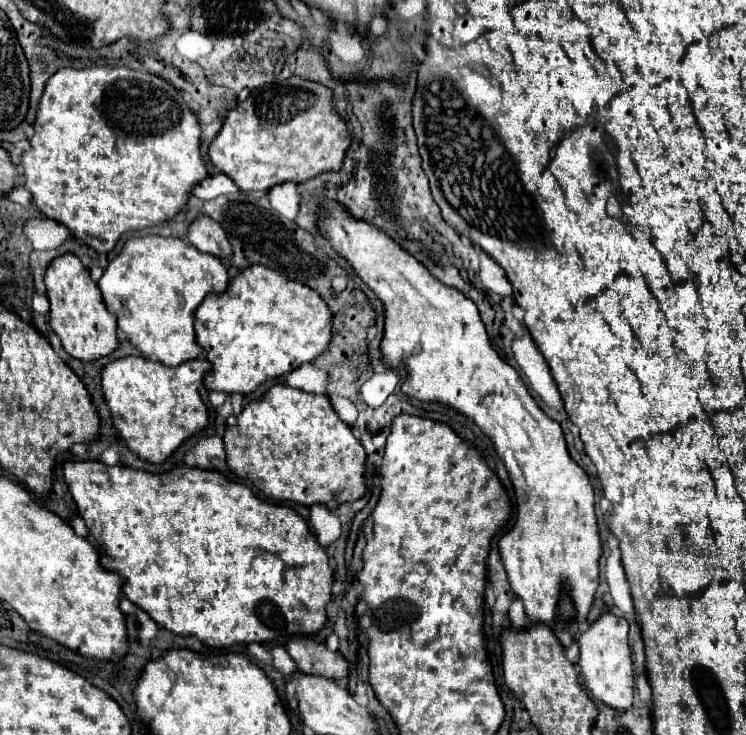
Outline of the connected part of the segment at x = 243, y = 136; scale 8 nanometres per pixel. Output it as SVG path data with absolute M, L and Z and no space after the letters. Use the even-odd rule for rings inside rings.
M299 76L257 88L257 100L251 98L239 104L237 108L229 110L223 120L223 132L219 132L209 144L209 158L219 172L227 174L239 186L239 190L267 192L271 186L281 182L303 182L319 172L339 170L345 150L351 144L345 122L333 110L331 90Z

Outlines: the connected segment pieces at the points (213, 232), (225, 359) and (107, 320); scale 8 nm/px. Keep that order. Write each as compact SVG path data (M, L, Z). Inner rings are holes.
M199 214L191 224L185 234L185 240L195 246L199 252L213 254L221 260L231 256L231 246L227 240L227 234L223 228L207 214Z
M253 264L251 268L245 268L235 278L231 278L225 292L209 294L203 300L195 312L195 336L197 344L205 352L205 358L211 362L211 370L203 378L207 390L251 394L261 382L283 376L327 350L331 340L331 312L321 296L311 288L305 288L301 282L289 280L271 268Z
M67 252L51 260L45 270L45 286L51 304L49 326L59 336L67 354L77 360L89 362L107 356L117 348L117 318L105 308L97 282L91 280L89 270L75 254Z

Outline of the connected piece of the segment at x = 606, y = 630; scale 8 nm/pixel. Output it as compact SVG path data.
M603 612L591 626L579 636L579 668L585 678L585 686L603 704L615 710L629 710L633 706L635 672L629 650L629 624L611 612Z

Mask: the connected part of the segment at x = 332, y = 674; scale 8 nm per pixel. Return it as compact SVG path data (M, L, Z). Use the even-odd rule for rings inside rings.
M307 636L291 638L285 650L295 660L297 668L307 674L325 678L347 678L347 660L339 652L327 650L323 642L315 642Z

